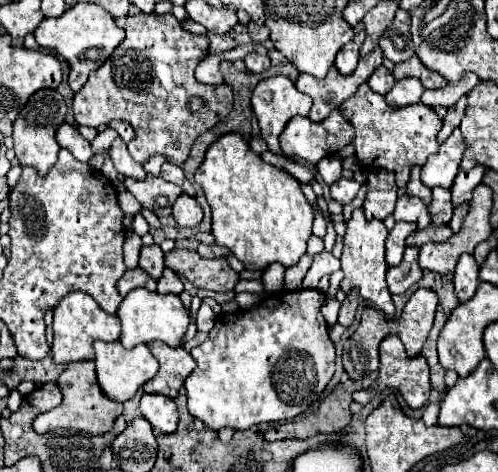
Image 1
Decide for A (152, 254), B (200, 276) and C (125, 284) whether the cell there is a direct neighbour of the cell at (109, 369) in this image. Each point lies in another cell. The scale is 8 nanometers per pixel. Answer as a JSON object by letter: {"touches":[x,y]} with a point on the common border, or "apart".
{"A":"apart","B":"apart","C":"apart"}

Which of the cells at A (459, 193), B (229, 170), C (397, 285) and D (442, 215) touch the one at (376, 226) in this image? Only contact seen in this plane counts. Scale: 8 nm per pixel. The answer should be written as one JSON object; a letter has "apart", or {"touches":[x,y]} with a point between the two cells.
{"A":"apart","B":"apart","C":{"touches":[386,282]},"D":"apart"}

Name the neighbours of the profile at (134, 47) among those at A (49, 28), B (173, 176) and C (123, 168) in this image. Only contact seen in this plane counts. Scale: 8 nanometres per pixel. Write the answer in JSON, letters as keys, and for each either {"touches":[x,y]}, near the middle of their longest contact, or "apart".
{"A":{"touches":[106,60]},"B":{"touches":[173,163]},"C":{"touches":[132,156]}}

